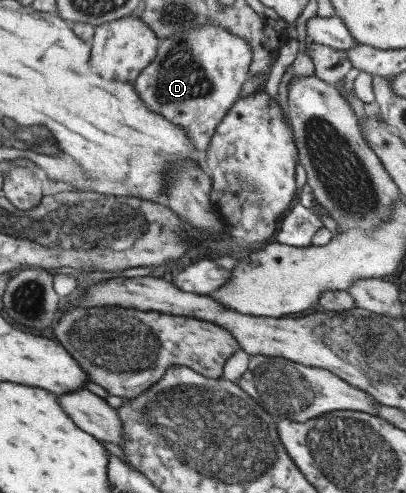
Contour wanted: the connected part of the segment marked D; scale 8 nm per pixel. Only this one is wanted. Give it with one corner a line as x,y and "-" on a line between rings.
213,23
188,28
180,34
160,40
153,60
137,74
135,90
139,98
145,102
145,106
157,110
163,118
169,118
171,122
183,126
197,150
205,150
217,123
221,122
229,107
239,98
239,90
248,78
250,62
251,47
240,36
230,34

